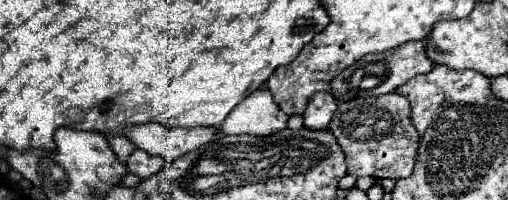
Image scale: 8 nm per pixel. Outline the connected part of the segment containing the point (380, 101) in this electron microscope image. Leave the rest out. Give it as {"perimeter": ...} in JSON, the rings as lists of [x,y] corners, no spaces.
{"perimeter":[[[386,93],[378,97],[356,97],[338,105],[330,127],[338,139],[352,177],[374,177],[374,179],[400,179],[408,177],[414,169],[418,133],[410,121],[408,99],[398,93]]]}

